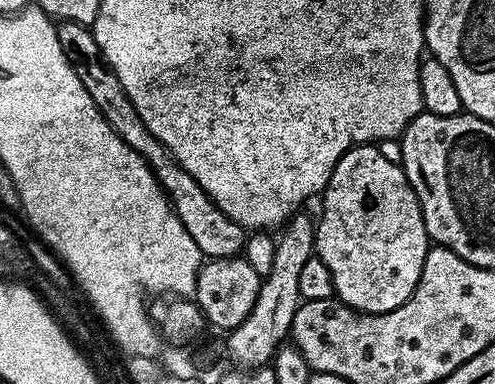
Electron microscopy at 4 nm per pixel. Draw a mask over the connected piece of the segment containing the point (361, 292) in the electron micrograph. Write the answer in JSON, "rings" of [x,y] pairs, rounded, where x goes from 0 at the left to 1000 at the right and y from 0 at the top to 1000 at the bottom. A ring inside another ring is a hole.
{"rings":[[[756,375],[735,380],[709,380],[697,406],[679,427],[679,438],[671,448],[667,474],[661,479],[655,503],[648,508],[651,560],[640,560],[638,596],[634,604],[634,646],[640,669],[655,677],[655,688],[663,688],[663,708],[671,708],[671,740],[675,742],[675,763],[681,784],[707,797],[713,807],[727,807],[733,818],[774,818],[776,813],[792,813],[800,802],[808,802],[808,792],[816,792],[832,771],[832,760],[844,747],[848,729],[848,708],[857,698],[857,677],[861,659],[871,646],[869,617],[861,609],[857,594],[857,563],[853,544],[844,529],[840,500],[832,490],[832,479],[820,466],[810,430],[802,419],[796,422],[780,401],[770,401],[766,383]]]}

